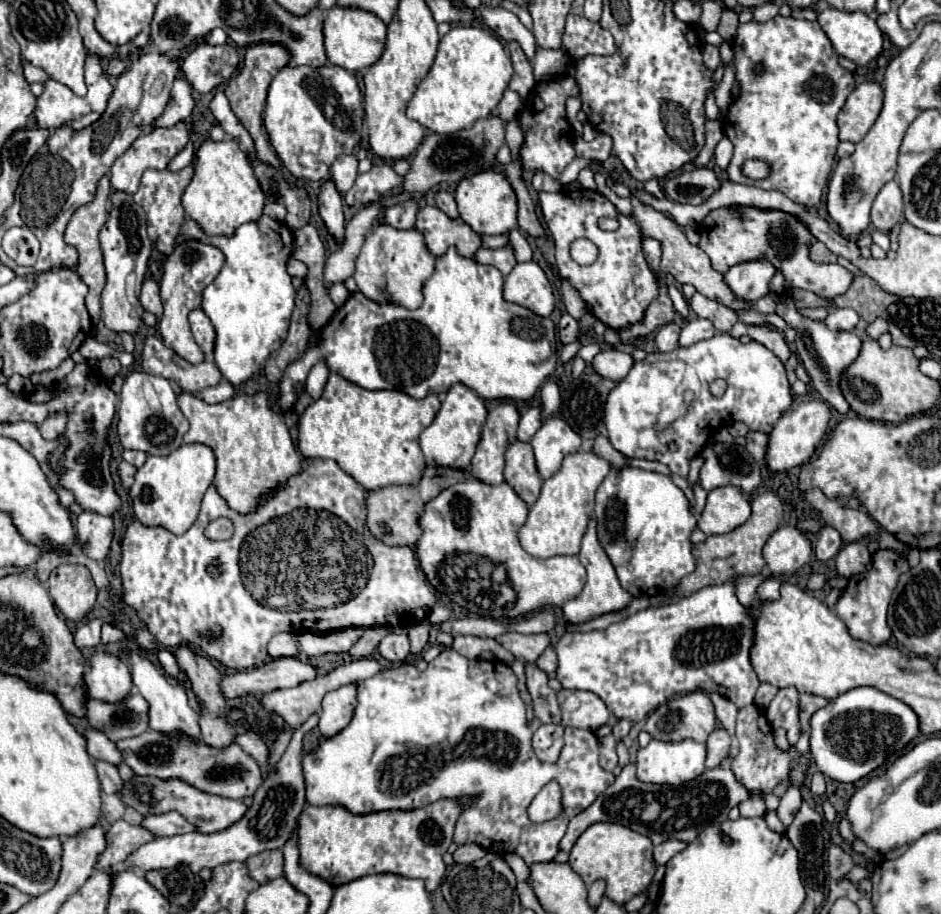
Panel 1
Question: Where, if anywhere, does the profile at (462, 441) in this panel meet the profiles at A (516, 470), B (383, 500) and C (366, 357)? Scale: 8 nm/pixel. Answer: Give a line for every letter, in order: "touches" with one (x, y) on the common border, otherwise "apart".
A: apart
B: touches (447, 466)
C: touches (469, 387)

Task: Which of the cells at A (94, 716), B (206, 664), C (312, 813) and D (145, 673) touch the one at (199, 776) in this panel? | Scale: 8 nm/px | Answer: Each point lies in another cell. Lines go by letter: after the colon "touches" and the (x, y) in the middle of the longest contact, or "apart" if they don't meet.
A: touches (133, 736)
B: touches (214, 745)
C: apart
D: touches (175, 730)

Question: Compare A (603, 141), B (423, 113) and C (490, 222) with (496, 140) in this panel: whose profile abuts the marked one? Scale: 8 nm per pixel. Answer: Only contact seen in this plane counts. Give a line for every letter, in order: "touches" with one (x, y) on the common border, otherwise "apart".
A: apart
B: touches (460, 129)
C: touches (472, 174)

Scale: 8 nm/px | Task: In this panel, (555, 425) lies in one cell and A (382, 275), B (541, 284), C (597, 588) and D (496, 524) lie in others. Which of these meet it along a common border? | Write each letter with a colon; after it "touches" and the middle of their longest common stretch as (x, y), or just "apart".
A: apart
B: apart
C: apart
D: apart

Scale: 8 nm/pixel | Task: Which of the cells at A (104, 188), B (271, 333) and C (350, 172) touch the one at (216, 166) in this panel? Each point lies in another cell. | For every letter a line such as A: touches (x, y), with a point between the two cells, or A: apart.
A: apart
B: touches (222, 234)
C: apart

